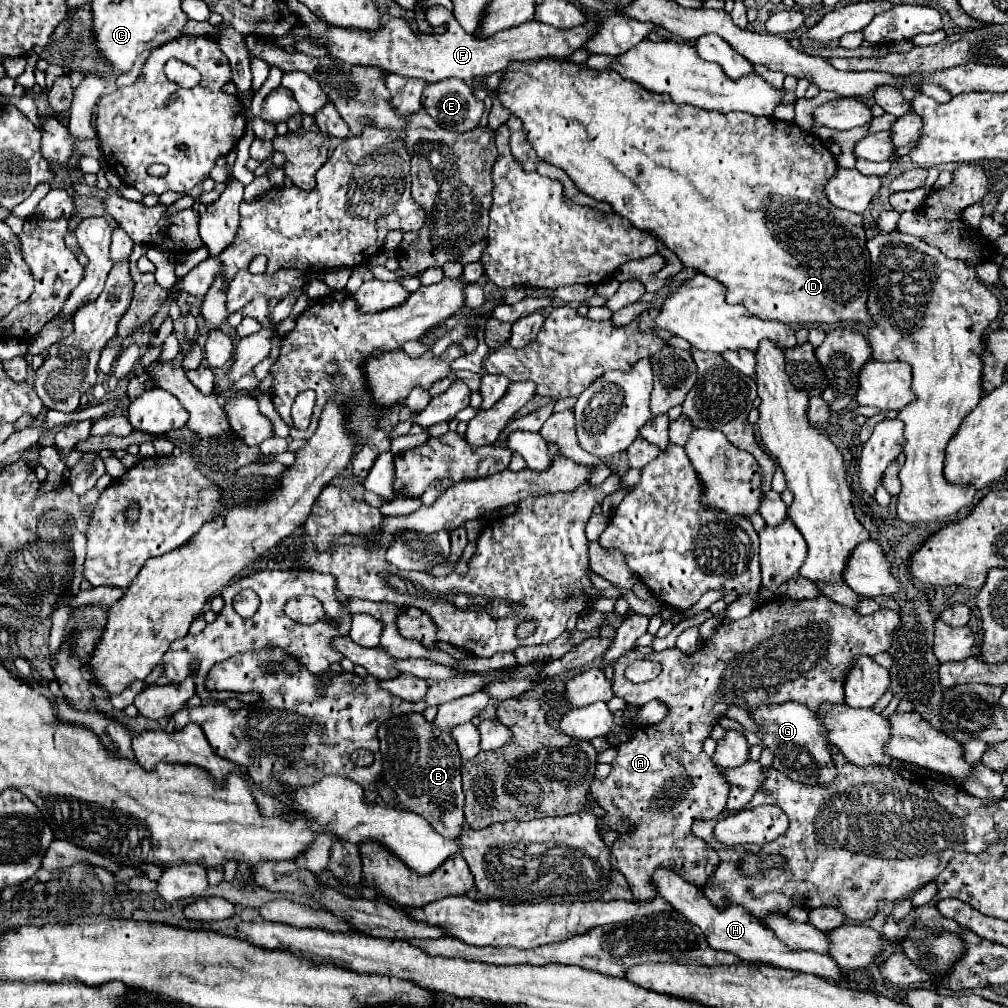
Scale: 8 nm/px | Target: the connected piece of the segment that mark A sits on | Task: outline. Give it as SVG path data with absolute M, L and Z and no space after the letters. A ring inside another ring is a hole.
M776 597L766 605L756 607L744 619L724 619L716 627L716 633L706 639L702 649L694 655L686 655L674 647L664 653L652 655L630 651L620 657L620 661L614 665L614 695L622 697L632 707L642 707L654 699L670 707L668 717L658 725L628 725L630 739L618 745L618 755L612 761L610 775L590 787L592 797L606 811L604 823L612 825L620 833L620 837L612 845L614 869L626 877L634 899L650 901L656 897L656 889L652 889L652 873L660 865L664 865L664 869L676 869L676 873L680 873L680 877L684 877L686 881L692 881L692 885L704 887L708 885L712 873L716 871L716 865L720 863L718 853L704 841L696 839L690 827L694 819L712 819L726 809L730 785L724 773L704 753L702 743L710 737L712 727L718 725L722 717L726 717L728 707L738 705L746 711L752 711L756 709L756 705L762 703L780 705L786 701L796 701L816 713L816 709L820 709L824 701L832 701L832 705L844 705L844 675L848 673L848 669L852 669L858 657L876 657L878 653L888 651L898 621L898 613L890 609L880 609L872 615L858 615L854 609L842 607L828 597L810 601L790 601ZM634 659L658 661L662 665L662 673L652 681L632 683L624 677L624 669Z

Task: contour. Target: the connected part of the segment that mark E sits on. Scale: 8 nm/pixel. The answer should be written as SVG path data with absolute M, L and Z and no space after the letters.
M460 79L430 83L424 89L422 105L440 127L450 131L474 129L484 113L484 103L474 99L472 87Z

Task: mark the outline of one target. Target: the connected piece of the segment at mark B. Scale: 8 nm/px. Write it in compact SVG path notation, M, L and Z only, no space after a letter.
M420 713L388 719L378 729L384 779L396 791L398 803L422 815L440 835L456 839L464 823L460 787L460 753L450 733L438 731Z

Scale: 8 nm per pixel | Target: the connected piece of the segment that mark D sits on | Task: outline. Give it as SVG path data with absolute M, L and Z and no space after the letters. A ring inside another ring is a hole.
M538 59L538 61L512 61L506 69L506 79L500 83L500 103L510 109L524 123L524 133L538 157L564 169L576 187L594 197L596 201L606 201L614 211L626 217L638 229L650 229L660 237L666 247L670 247L682 261L682 265L692 265L700 273L724 283L728 287L726 301L742 303L746 309L766 321L780 321L786 325L804 323L864 323L866 327L876 325L868 313L868 271L870 257L866 249L864 221L856 213L842 211L834 207L824 197L824 185L836 173L838 163L828 147L812 133L804 133L796 123L784 123L774 117L752 117L750 113L708 113L706 109L696 109L694 105L676 105L668 95L658 95L642 89L634 81L620 77L612 69L594 71L584 65L566 63L558 59Z

